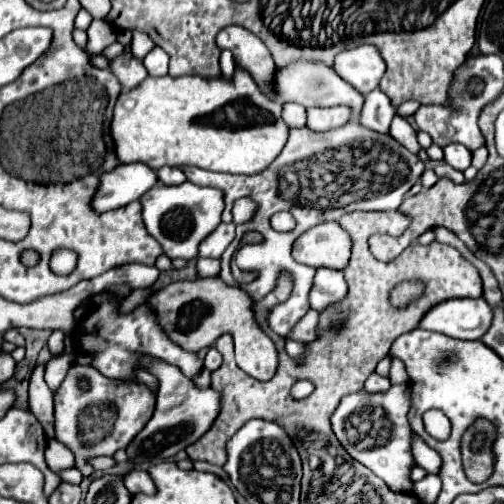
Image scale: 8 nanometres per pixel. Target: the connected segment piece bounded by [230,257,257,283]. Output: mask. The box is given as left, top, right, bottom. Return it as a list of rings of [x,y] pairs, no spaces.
[[[234,257],[232,258],[230,265],[231,273],[233,273],[233,277],[235,277],[237,283],[250,283],[254,280],[254,276],[257,276],[257,273],[255,272],[241,271],[241,269],[235,265]]]

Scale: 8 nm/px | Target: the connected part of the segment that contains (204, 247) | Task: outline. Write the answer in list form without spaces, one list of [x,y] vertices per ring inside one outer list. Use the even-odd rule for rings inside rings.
[[[221,223],[211,235],[207,235],[199,245],[199,257],[219,259],[227,245],[235,237],[235,223]]]

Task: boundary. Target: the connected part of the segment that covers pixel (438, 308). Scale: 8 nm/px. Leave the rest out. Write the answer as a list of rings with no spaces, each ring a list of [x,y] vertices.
[[[483,297],[445,299],[433,305],[419,321],[419,329],[445,333],[457,339],[481,339],[489,325],[491,307]]]

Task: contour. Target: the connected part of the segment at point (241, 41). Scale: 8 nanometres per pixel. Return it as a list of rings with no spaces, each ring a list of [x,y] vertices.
[[[229,25],[219,31],[217,45],[221,49],[229,49],[237,61],[239,67],[249,71],[253,81],[259,85],[259,89],[269,97],[275,97],[275,63],[265,47],[265,43],[239,25]]]

